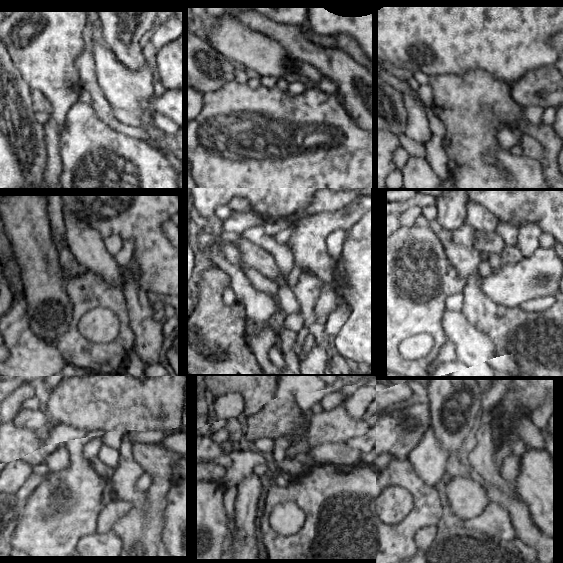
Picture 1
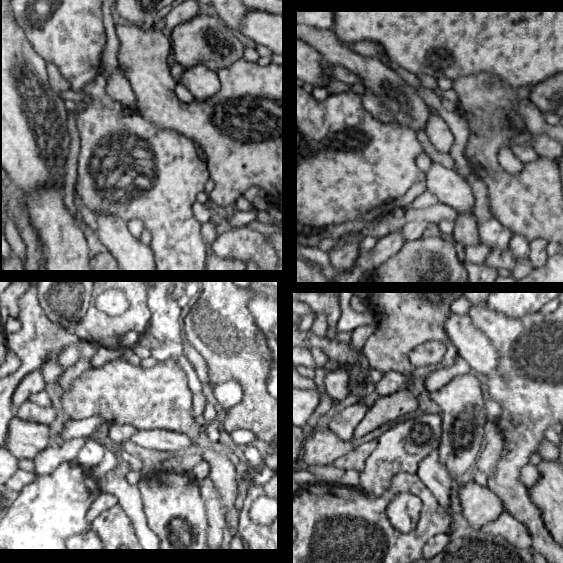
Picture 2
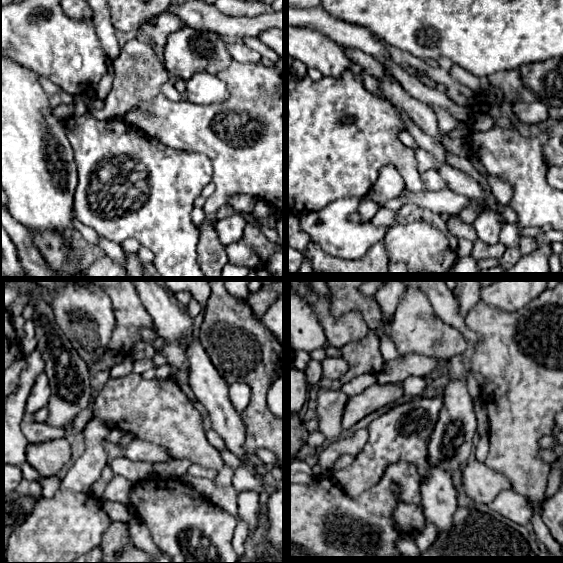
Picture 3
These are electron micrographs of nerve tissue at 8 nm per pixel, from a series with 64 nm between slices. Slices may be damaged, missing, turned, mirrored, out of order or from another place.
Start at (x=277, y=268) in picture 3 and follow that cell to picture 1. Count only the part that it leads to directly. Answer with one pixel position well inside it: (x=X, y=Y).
(x=308, y=291)

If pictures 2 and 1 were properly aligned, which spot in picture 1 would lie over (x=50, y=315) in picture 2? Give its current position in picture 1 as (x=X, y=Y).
(x=35, y=338)

